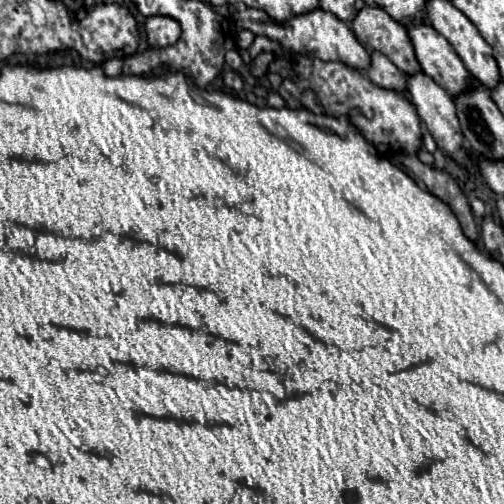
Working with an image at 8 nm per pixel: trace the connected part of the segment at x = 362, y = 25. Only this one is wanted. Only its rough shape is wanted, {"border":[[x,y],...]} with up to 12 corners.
{"border":[[365,6],[351,28],[403,74],[421,72],[407,28]]}

